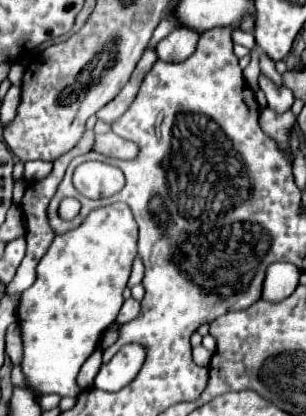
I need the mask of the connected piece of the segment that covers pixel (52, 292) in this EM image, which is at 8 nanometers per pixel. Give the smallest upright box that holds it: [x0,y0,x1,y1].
[17,203,137,397]

